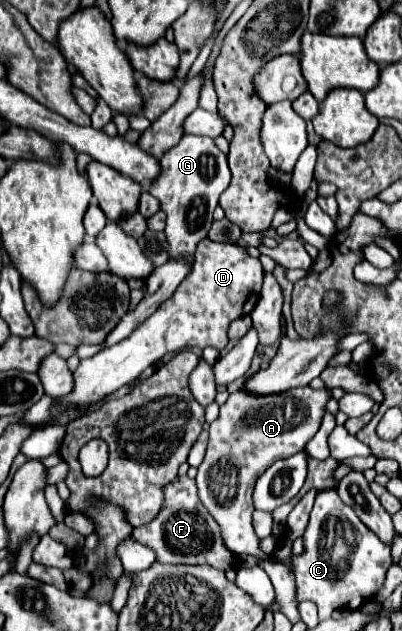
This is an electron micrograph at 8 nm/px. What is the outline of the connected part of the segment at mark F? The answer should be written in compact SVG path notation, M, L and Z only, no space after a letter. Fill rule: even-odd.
M178 476L164 486L164 504L160 508L160 514L150 524L134 528L134 538L154 550L156 560L162 564L208 564L224 572L234 568L236 564L236 554L226 548L220 526L198 498L196 480L188 476Z

